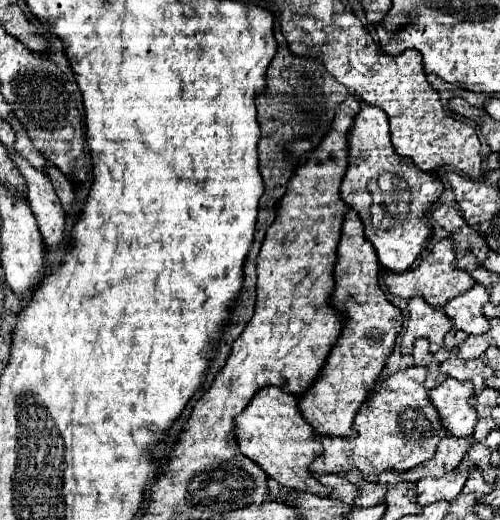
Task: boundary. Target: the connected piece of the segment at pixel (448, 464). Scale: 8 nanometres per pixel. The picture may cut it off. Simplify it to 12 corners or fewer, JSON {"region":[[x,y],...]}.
{"region":[[445,436],[435,456],[401,474],[403,482],[455,470],[475,440]]}

